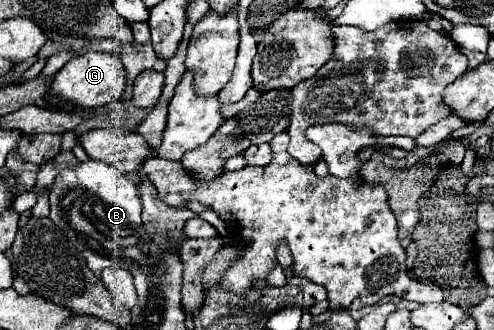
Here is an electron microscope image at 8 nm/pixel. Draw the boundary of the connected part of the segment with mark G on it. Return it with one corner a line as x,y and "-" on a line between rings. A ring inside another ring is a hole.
86,52
70,60
58,74
56,74
56,94
60,98
68,98
70,102
80,102
84,108
100,108
106,104
116,102
122,98
122,92
126,88
126,70
122,66
120,56
110,54
110,52

